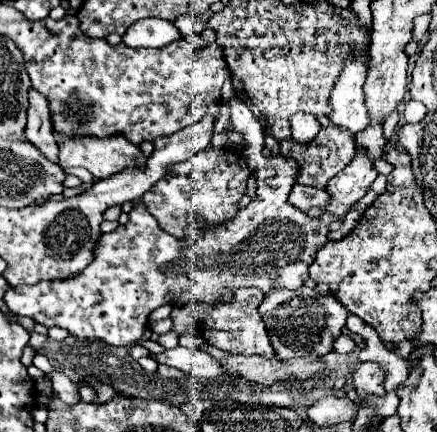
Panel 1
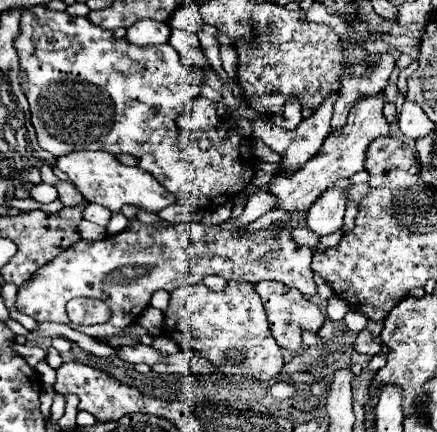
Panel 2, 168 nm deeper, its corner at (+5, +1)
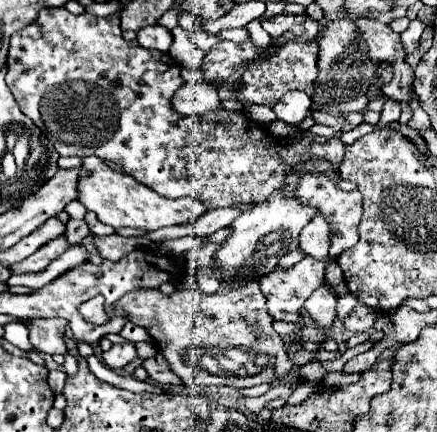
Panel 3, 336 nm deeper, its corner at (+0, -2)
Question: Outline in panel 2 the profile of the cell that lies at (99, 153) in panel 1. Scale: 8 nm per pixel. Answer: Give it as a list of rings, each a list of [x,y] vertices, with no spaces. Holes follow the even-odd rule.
[[[75,152],[57,158],[55,166],[69,176],[69,180],[75,184],[75,188],[83,194],[87,202],[101,204],[109,208],[111,214],[119,214],[125,204],[157,214],[159,210],[177,202],[177,196],[173,196],[161,184],[157,184],[157,180],[151,174],[147,174],[137,166],[119,164],[117,158],[109,152]]]

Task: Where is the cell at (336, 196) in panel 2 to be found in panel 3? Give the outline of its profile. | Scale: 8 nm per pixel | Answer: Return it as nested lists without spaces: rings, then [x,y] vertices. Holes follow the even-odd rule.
[[[316,215],[300,233],[300,249],[306,255],[324,259],[330,249],[330,229],[322,215]]]

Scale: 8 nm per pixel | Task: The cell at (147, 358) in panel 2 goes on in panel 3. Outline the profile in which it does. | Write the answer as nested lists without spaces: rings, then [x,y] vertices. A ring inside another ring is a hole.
[[[128,341],[120,343],[120,345],[112,345],[110,351],[104,351],[104,363],[110,367],[110,369],[124,369],[130,361],[138,359],[138,353],[136,353],[136,347]]]

